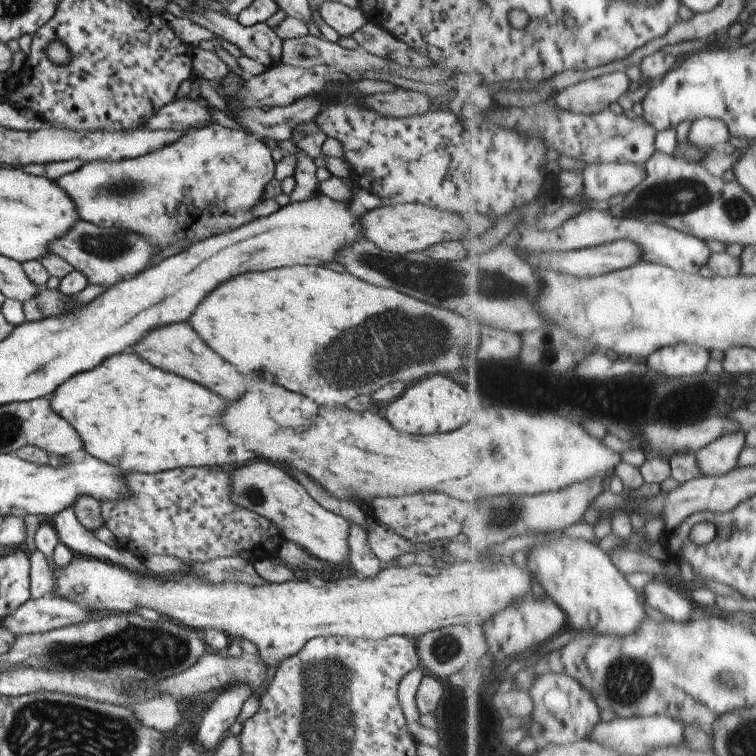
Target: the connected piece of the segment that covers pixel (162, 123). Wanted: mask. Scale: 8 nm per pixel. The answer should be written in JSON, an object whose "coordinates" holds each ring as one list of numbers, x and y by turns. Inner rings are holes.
{"coordinates":[[184,97,161,106,153,116,149,116,139,129,148,130,187,130,193,126,209,127,212,122,211,112,205,106,205,100]]}

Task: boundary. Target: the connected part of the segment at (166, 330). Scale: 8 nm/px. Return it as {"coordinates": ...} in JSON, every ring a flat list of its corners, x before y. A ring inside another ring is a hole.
{"coordinates":[[185,322,153,328,137,344,133,344,131,350,137,356,141,356,143,360,147,360,149,364,153,364,155,368,161,368,165,372,173,372,177,376,193,380,193,382,205,386,207,390,215,392,223,400,235,400,235,396,239,396,245,390,247,380,251,380,251,382,257,380,255,374,249,374,247,378,241,378,235,372,235,368,231,364,227,364,225,360,221,360,215,352,211,352]]}

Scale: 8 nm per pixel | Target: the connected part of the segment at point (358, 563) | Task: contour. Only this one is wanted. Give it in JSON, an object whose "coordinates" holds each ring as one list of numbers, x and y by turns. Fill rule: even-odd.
{"coordinates":[[349,521,347,527,347,565,355,571,353,575,359,580,373,578,383,568,379,560,371,554,367,540,365,540,366,536,367,534,361,530,361,526]]}

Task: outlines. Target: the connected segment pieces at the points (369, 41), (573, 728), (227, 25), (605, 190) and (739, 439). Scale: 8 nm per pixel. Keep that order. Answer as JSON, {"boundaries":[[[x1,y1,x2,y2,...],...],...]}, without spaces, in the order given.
{"boundaries":[[[367,23,363,28,359,28,355,34,352,34,352,39,365,52,371,52,375,56,381,56,397,62,411,62,413,66,430,66,430,61,427,58,417,56,419,52,407,48,407,46,396,40,387,30,380,28,372,23]],[[551,672,539,674,533,680,530,691,534,702,533,724,543,728,542,742,545,744,569,744,591,738,591,732,601,720,601,708,583,684,569,674]],[[194,3,190,5,184,14,193,24,232,44,243,56,262,64,265,69,280,63,282,42,265,23,244,28,220,12,199,8]],[[603,163,584,166,585,192,590,200,628,195,647,178,645,164]],[[739,430,737,434,725,434,719,440,701,448,696,455,703,477,724,476,732,472,745,445,746,434]]]}

